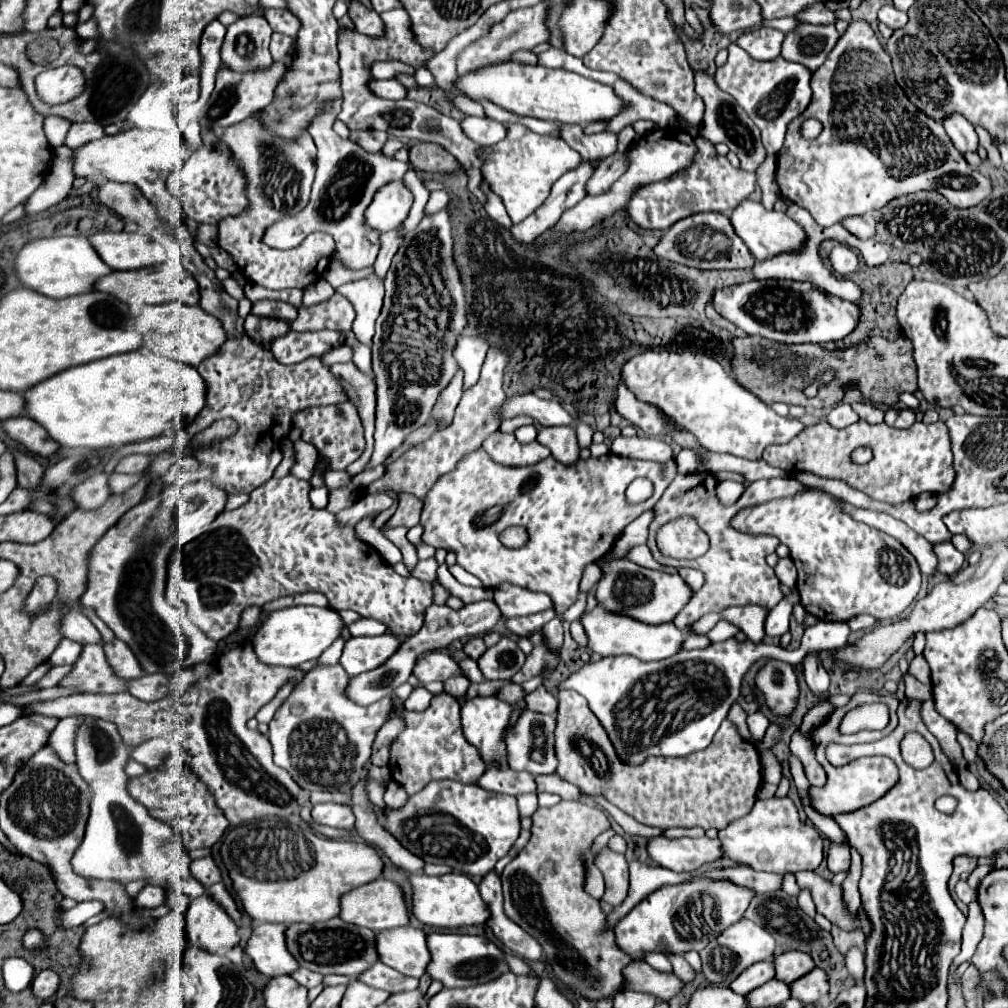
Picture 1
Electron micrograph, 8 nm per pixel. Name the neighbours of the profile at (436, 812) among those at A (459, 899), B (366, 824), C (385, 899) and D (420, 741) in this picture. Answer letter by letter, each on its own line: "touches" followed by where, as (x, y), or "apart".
A: touches (463, 872)
B: touches (400, 841)
C: apart
D: touches (444, 779)

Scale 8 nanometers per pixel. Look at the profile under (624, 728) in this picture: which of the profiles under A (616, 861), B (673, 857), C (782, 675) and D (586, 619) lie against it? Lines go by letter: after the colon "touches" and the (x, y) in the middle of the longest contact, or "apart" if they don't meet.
A: apart
B: apart
C: touches (781, 660)
D: touches (639, 658)

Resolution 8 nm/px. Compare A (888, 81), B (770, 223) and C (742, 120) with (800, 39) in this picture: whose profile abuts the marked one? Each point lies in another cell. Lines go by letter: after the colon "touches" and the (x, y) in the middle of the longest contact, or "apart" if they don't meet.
A: touches (828, 55)
B: apart
C: apart

